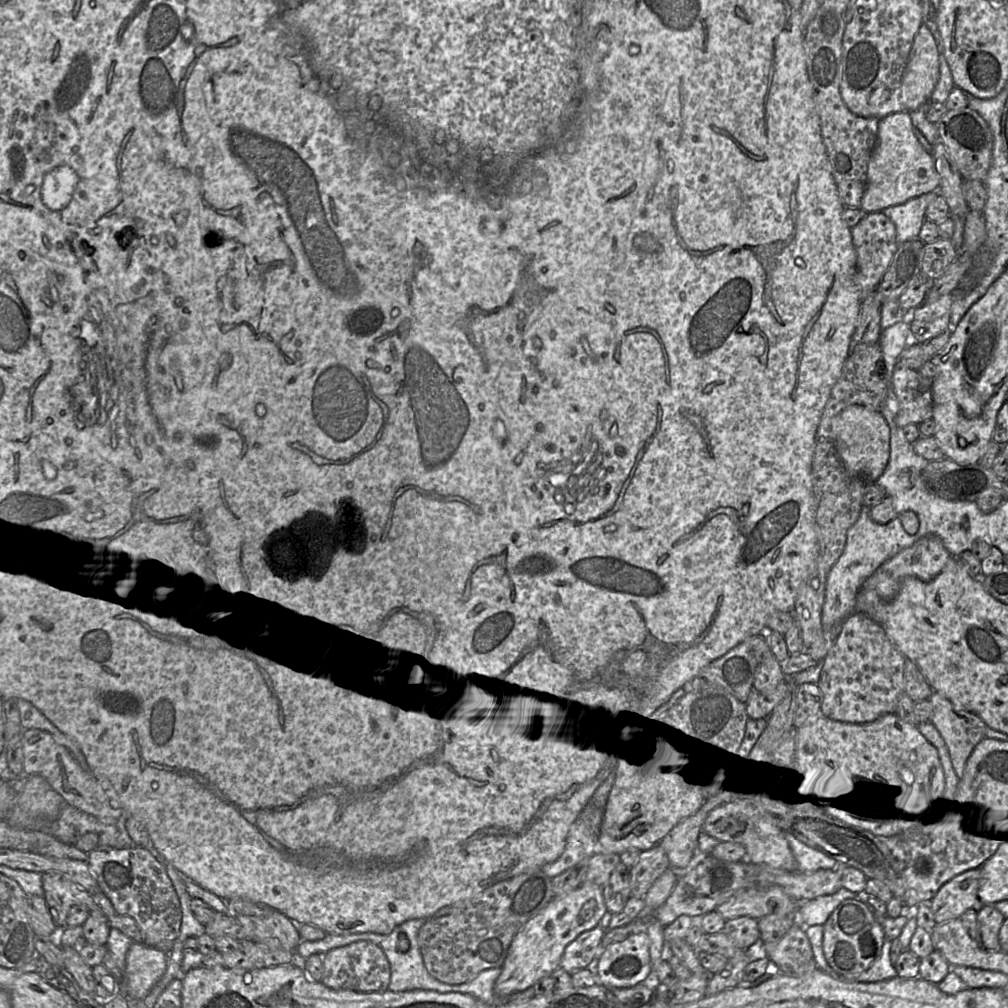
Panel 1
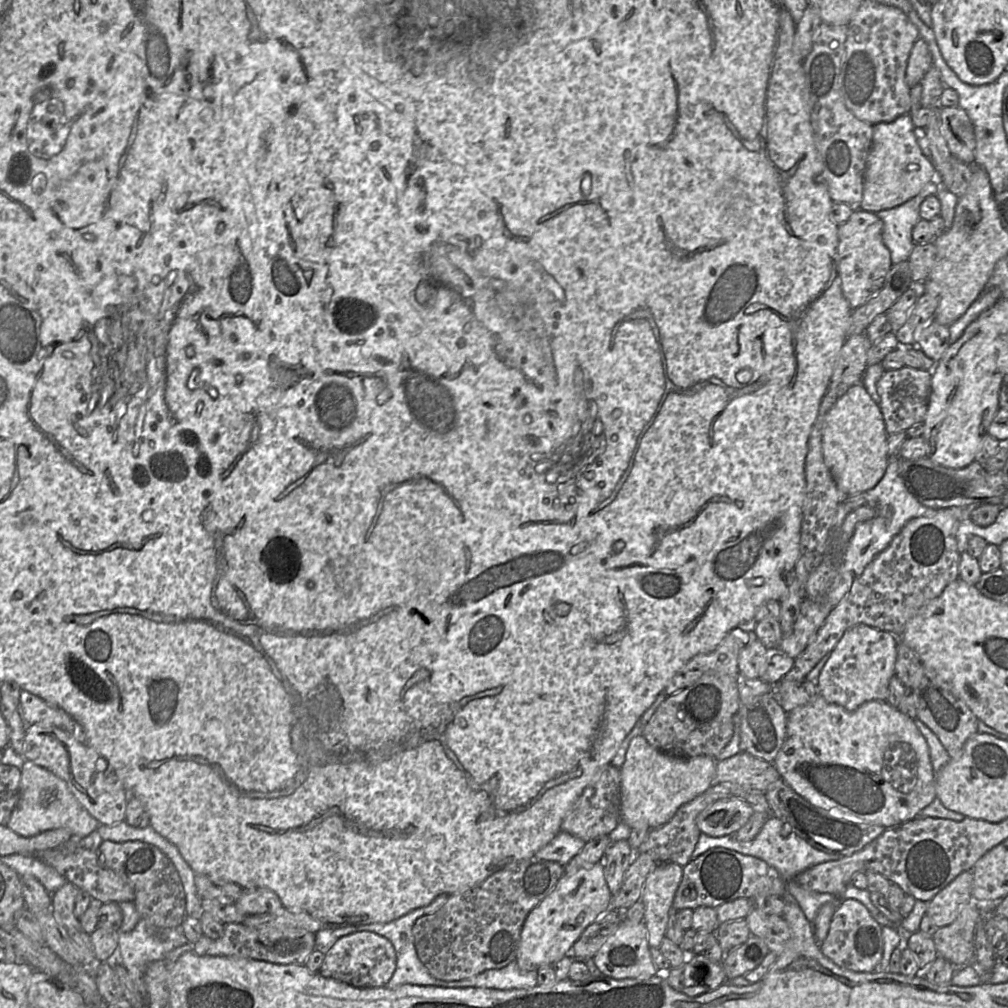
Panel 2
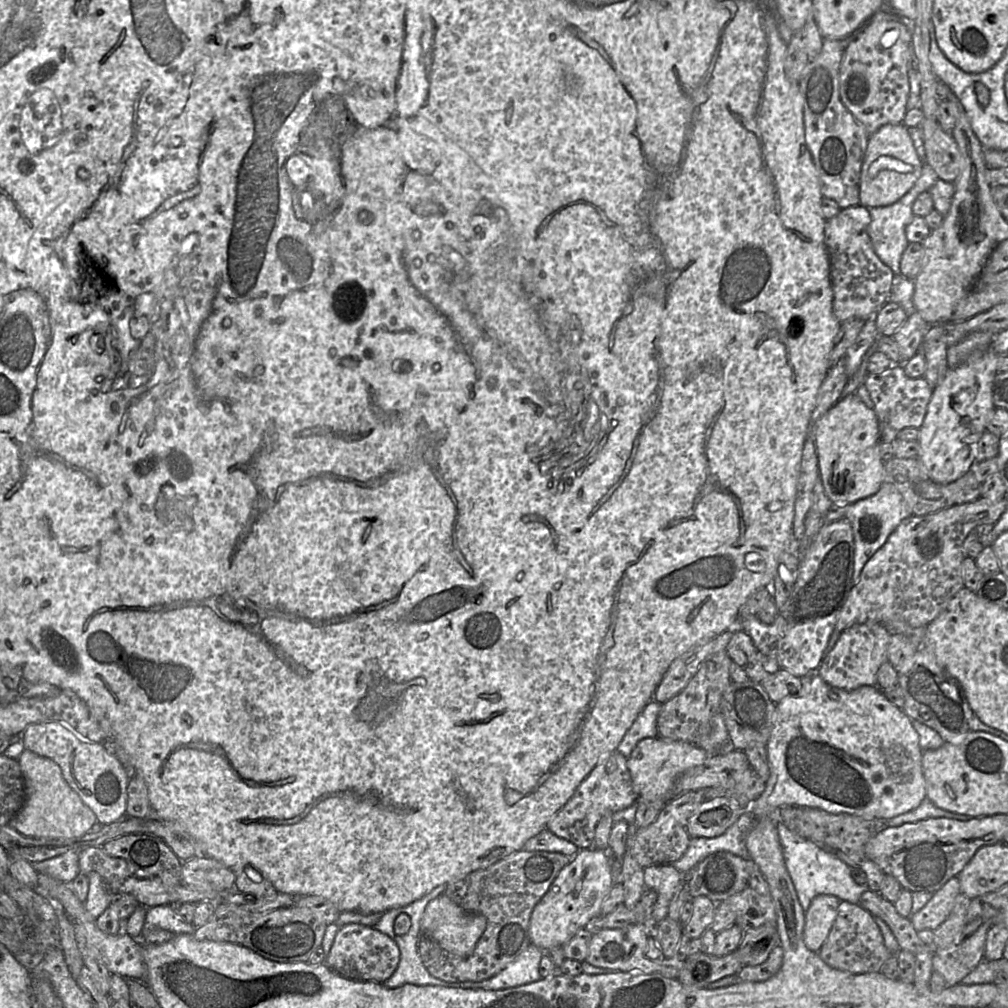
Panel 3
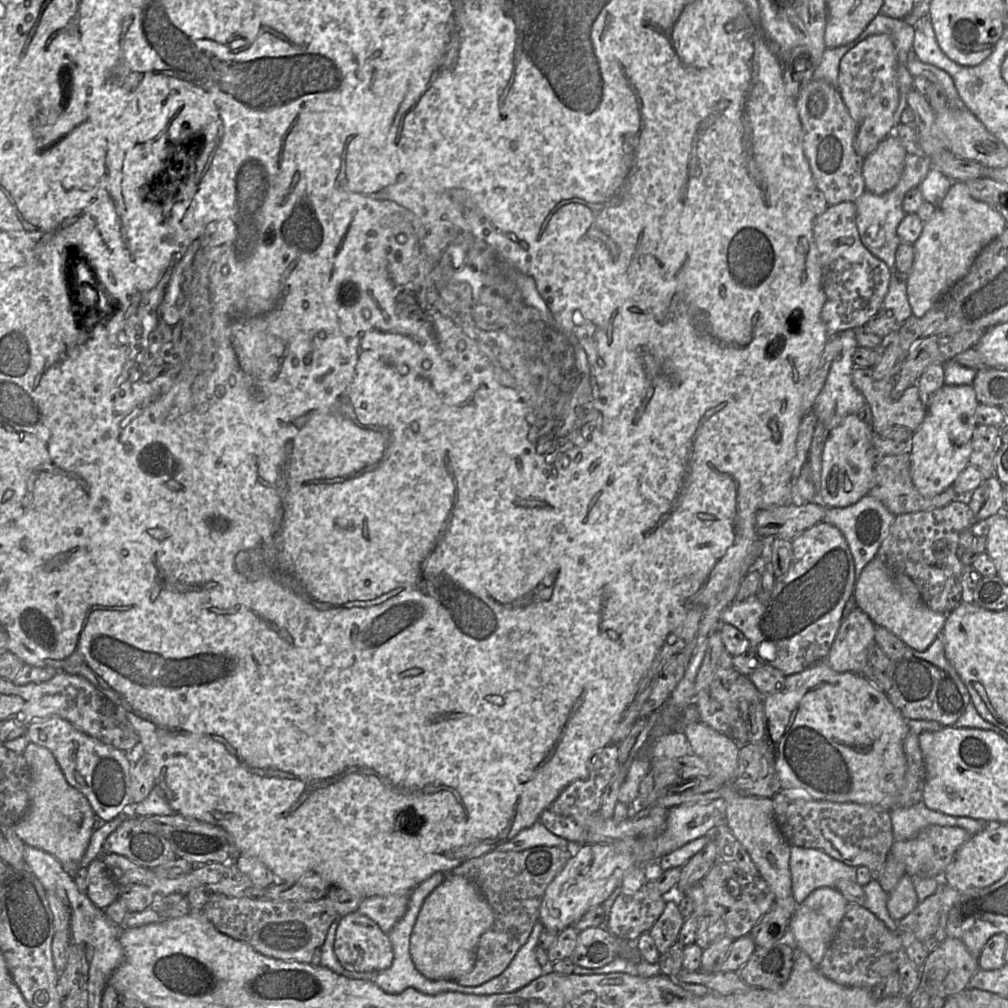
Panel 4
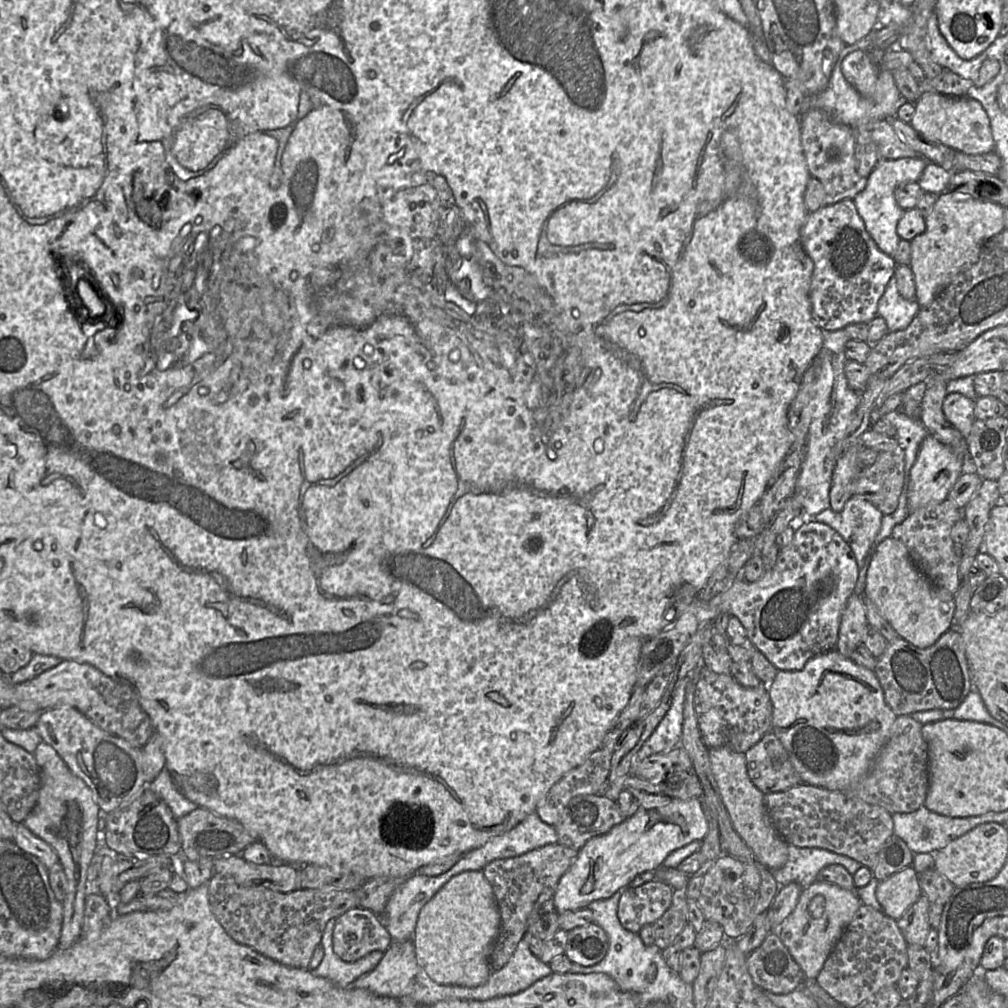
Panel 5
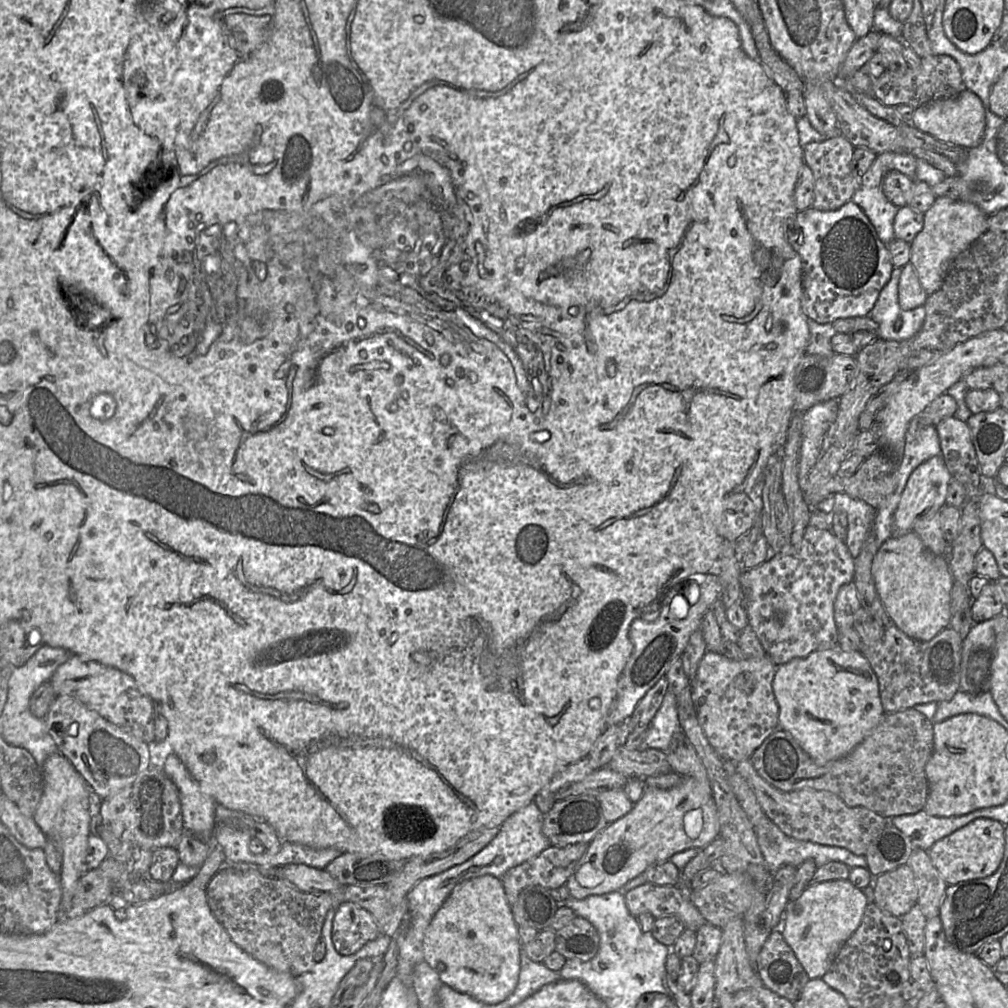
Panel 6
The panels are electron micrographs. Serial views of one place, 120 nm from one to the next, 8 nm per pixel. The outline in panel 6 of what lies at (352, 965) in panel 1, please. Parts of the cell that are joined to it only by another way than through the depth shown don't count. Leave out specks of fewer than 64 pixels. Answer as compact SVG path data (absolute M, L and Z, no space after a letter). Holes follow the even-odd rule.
M344 902L338 907L332 940L339 954L352 955L381 934L380 926L368 910L353 902Z

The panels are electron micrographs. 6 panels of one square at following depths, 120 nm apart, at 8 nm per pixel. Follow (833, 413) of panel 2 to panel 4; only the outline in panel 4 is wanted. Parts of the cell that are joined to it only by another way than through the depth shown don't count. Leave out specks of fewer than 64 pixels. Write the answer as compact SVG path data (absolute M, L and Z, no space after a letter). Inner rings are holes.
M858 414L848 415L829 432L822 450L821 505L827 508L843 508L868 495L874 484L875 465L870 458L874 436L872 426L863 421Z

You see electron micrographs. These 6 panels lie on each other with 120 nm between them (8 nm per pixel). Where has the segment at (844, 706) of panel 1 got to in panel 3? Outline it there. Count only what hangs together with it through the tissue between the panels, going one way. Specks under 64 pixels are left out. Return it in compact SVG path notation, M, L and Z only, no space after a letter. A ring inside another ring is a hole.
M865 623L845 629L833 649L822 660L817 670L819 676L831 687L847 691L861 686L877 686L877 672L888 661L890 637L890 632L879 623Z

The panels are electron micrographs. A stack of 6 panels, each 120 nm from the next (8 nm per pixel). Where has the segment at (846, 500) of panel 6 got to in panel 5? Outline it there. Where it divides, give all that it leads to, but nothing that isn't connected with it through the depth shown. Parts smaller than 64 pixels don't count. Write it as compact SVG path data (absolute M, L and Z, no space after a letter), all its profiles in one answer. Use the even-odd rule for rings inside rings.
M852 497L839 513L826 509L812 520L834 529L852 549L857 566L864 566L875 538L881 528L883 514L870 502Z

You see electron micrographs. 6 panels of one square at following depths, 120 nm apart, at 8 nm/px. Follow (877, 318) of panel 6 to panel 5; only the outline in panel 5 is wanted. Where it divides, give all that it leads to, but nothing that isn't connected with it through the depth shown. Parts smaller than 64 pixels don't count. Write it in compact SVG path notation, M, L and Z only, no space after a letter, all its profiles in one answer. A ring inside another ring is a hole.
M894 275L880 297L877 308L877 315L884 318L889 332L907 328L920 310L916 300L906 300L900 295Z

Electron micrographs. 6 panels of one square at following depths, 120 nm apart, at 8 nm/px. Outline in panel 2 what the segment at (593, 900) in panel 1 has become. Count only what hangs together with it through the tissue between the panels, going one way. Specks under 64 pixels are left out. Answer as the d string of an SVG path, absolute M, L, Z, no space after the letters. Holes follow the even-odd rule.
M602 860L591 868L582 868L572 875L563 875L553 890L527 915L520 935L520 944L515 961L523 971L537 970L543 965L552 965L565 955L583 931L611 908L611 892L604 876Z

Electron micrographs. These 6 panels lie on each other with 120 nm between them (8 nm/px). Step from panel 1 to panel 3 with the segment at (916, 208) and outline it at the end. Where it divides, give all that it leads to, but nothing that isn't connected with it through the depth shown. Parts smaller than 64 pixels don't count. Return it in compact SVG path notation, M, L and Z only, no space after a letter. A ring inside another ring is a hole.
M924 162L920 177L904 196L893 204L868 208L871 221L868 225L867 231L871 239L873 249L880 260L886 264L895 275L900 274L901 256L909 244L905 229L914 216L912 212L912 205L916 198L922 192L929 191L938 179L939 177L937 173L931 168L930 165Z

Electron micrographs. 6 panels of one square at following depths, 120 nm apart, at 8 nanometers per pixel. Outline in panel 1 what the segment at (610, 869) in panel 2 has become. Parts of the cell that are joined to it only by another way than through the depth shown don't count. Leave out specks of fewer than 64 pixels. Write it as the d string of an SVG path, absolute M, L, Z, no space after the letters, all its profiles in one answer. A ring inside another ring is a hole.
M620 862L612 871L608 882L603 886L603 897L610 914L622 911L631 897L631 868Z

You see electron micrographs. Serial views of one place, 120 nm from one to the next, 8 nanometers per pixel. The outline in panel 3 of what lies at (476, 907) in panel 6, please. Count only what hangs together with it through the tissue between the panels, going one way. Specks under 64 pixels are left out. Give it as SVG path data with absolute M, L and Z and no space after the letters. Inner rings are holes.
M445 894L430 901L421 920L421 936L435 941L448 953L466 958L470 956L487 927L484 916L463 910Z

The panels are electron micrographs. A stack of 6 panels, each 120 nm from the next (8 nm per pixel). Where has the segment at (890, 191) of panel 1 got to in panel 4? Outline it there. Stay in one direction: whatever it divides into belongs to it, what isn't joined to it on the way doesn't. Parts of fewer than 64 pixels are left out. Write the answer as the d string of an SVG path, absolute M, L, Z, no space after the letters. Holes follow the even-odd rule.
M896 134L883 139L863 163L865 191L876 195L893 189L904 170L907 151Z

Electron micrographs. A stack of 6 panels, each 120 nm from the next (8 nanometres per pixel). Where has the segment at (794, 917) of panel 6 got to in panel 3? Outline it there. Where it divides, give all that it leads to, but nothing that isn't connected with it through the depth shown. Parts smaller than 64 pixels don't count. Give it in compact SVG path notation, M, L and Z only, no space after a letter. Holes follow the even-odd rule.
M832 895L816 896L805 912L804 943L819 953L838 915L841 900Z

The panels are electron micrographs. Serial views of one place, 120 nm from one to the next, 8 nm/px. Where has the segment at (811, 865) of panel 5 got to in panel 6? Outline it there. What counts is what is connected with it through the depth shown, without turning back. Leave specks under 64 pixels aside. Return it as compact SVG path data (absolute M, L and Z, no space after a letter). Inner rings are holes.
M766 815L764 818L765 827L759 826L756 829L758 844L763 854L766 867L771 873L775 873L781 867L791 865L798 868L804 861L812 859L817 867L820 867L831 861L838 861L846 864L849 868L862 867L867 868L868 863L865 856L858 856L849 850L837 847L817 844L809 841L801 841L791 838L784 834L777 825L775 825Z

